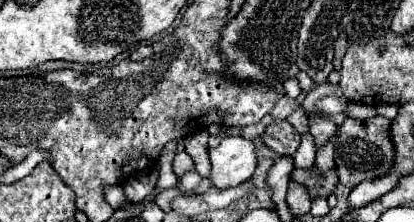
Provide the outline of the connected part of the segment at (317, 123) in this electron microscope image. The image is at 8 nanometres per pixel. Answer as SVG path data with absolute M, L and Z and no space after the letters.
M311 115L309 117L309 131L315 137L317 149L321 149L325 145L325 141L337 131L337 125L331 117L323 117L323 115Z

